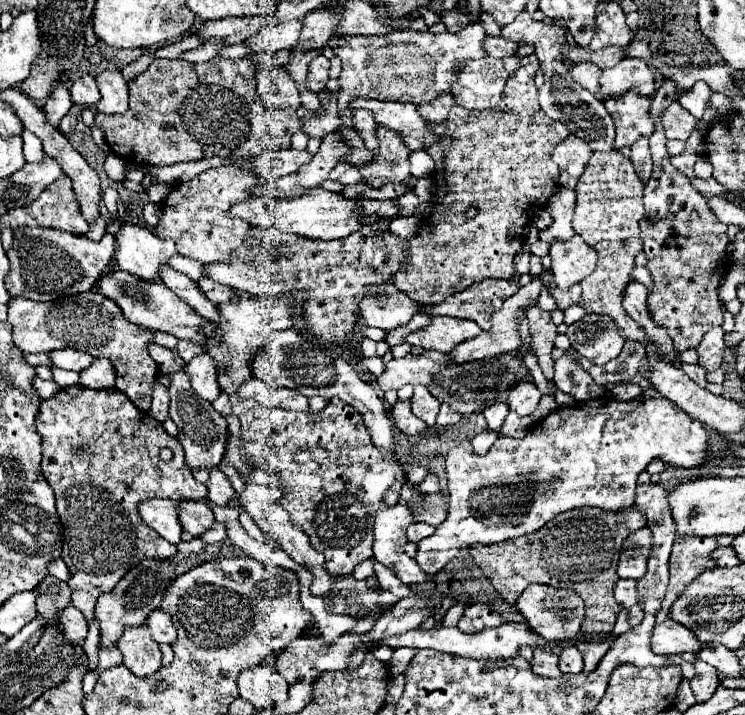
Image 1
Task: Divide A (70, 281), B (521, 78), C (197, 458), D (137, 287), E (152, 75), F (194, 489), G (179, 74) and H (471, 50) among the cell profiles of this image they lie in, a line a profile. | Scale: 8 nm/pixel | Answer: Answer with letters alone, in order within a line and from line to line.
A
B
C
D
E G
F
H

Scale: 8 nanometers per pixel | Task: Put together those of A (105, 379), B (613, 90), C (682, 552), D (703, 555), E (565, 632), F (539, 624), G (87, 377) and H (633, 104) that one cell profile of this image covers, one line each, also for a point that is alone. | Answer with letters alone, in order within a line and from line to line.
A G
B
C D
E F
H

